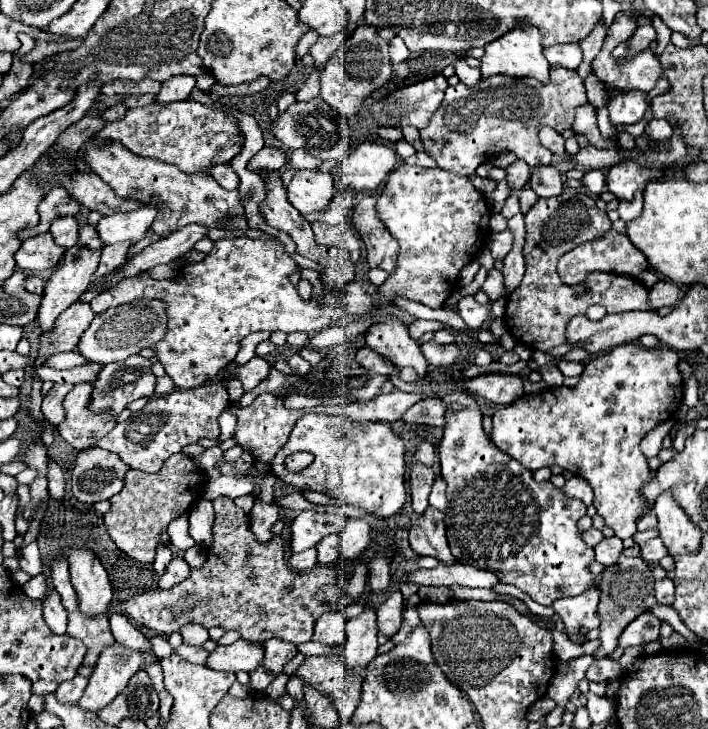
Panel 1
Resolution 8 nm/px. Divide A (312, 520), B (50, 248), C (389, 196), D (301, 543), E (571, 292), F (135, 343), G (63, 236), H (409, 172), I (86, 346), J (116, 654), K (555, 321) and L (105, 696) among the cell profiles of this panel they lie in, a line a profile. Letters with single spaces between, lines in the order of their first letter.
A D
B
C H
E K
F I
G
J L

